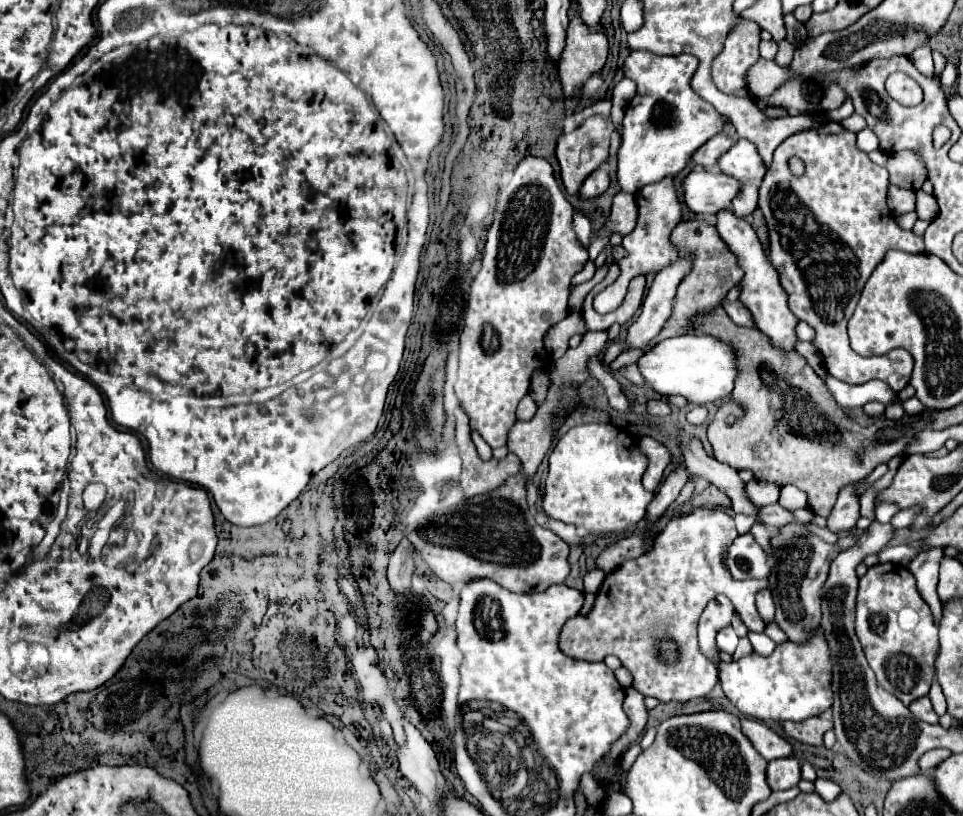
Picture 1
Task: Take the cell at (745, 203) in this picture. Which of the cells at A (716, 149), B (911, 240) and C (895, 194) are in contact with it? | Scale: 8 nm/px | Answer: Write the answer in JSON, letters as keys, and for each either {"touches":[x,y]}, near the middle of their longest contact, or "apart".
{"A":"apart","B":{"touches":[757,196]},"C":"apart"}

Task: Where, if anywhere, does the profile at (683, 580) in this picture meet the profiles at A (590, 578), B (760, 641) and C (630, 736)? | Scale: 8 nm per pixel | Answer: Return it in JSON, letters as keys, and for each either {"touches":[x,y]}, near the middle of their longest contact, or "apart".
{"A":{"touches":[600,584]},"B":{"touches":[756,632]},"C":{"touches":[638,691]}}

